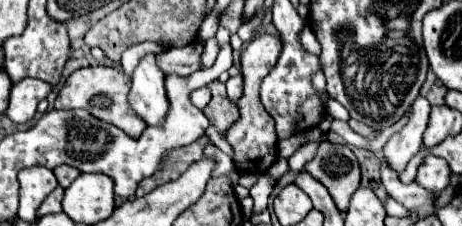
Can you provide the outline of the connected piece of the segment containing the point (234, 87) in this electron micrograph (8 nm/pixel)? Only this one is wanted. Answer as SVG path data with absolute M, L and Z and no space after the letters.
M236 75L236 77L230 77L228 83L226 83L226 89L228 89L228 99L238 103L238 99L242 97L242 89L244 89L244 81L242 81L242 75Z

